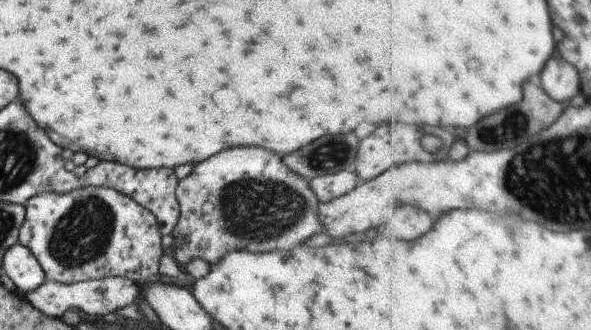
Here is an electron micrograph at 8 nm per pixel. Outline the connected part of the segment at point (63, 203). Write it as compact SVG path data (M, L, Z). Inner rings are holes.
M79 186L65 193L33 194L24 203L24 220L18 229L18 242L31 252L45 279L61 284L119 278L140 285L158 273L159 257L163 254L159 240L158 221L151 211L115 189L103 186Z

